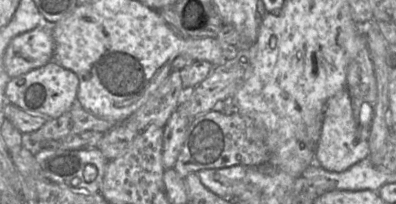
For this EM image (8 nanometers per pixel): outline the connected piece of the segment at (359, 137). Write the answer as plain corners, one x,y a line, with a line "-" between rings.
347,88
328,99
325,106
321,135
315,148
315,162
331,172
342,172
369,156
369,128
359,129
353,117
351,98

